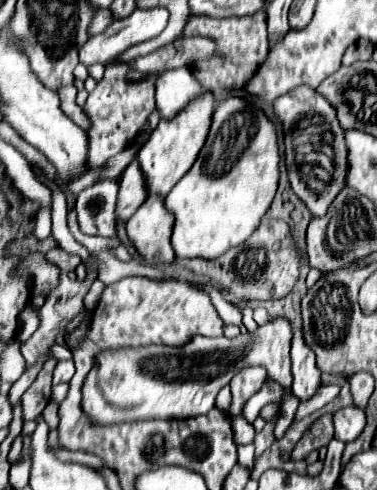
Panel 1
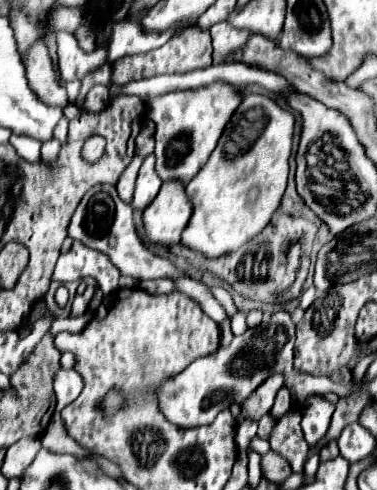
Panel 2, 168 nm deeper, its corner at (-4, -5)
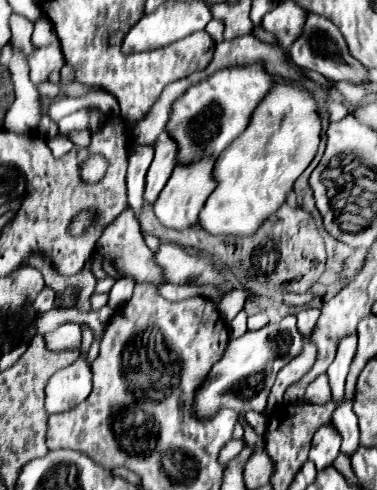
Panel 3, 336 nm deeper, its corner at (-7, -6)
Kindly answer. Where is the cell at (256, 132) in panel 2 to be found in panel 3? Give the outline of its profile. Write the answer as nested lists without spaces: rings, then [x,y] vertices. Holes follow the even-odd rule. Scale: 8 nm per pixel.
[[[298,84],[274,86],[268,92],[268,96],[254,110],[248,128],[218,156],[216,166],[214,166],[214,172],[216,172],[214,176],[218,180],[218,188],[206,200],[202,212],[200,212],[200,224],[210,234],[232,234],[232,236],[254,234],[256,228],[284,204],[284,200],[292,192],[298,176],[314,160],[318,146],[320,146],[320,132],[322,132],[320,114],[318,114],[318,106],[316,106],[316,100],[312,98],[312,94]]]

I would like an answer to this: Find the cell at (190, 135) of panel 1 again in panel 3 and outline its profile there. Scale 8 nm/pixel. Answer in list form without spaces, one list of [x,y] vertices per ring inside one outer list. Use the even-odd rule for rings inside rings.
[[[250,64],[250,66],[230,66],[224,70],[218,70],[210,78],[188,88],[188,92],[174,102],[174,112],[172,112],[172,118],[170,118],[168,128],[166,128],[178,142],[178,148],[180,148],[178,162],[190,164],[196,158],[204,158],[210,154],[218,156],[228,144],[232,144],[244,132],[256,104],[260,104],[260,100],[270,92],[272,84],[274,84],[272,74],[266,72],[266,68],[262,64]]]

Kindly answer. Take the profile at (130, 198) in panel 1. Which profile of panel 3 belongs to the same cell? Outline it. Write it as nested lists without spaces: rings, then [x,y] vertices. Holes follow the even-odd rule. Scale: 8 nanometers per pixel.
[[[162,132],[162,136],[154,144],[154,150],[156,154],[150,164],[144,190],[144,200],[148,202],[156,200],[164,184],[168,182],[168,176],[172,176],[172,170],[176,168],[176,142],[172,140],[172,136],[168,136],[168,132]]]

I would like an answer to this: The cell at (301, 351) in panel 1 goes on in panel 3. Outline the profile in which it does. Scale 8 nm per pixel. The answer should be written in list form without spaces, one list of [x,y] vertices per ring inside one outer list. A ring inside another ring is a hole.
[[[322,426],[312,440],[312,450],[310,450],[310,460],[314,462],[316,470],[320,472],[320,468],[328,468],[334,464],[336,456],[340,452],[340,434],[336,432],[336,428],[330,426]]]

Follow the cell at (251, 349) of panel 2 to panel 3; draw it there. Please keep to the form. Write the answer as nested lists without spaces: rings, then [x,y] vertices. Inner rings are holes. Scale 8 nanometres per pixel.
[[[286,316],[278,324],[268,324],[260,330],[246,332],[240,338],[232,338],[220,362],[210,370],[210,376],[202,384],[196,396],[196,412],[200,416],[212,416],[220,408],[232,408],[238,414],[254,410],[264,414],[268,404],[268,392],[276,380],[276,374],[288,364],[304,346],[304,336],[296,328],[296,316]]]

